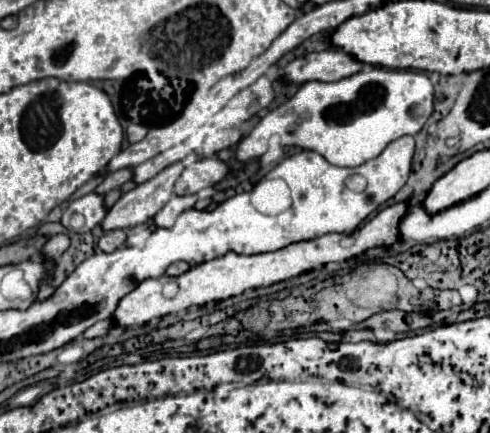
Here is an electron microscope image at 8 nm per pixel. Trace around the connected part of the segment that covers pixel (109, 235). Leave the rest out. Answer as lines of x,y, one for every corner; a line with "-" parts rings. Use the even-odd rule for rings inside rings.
109,230
101,236
101,240
97,242
97,246
103,250
103,252
111,252
111,250
117,250
125,244
125,230

